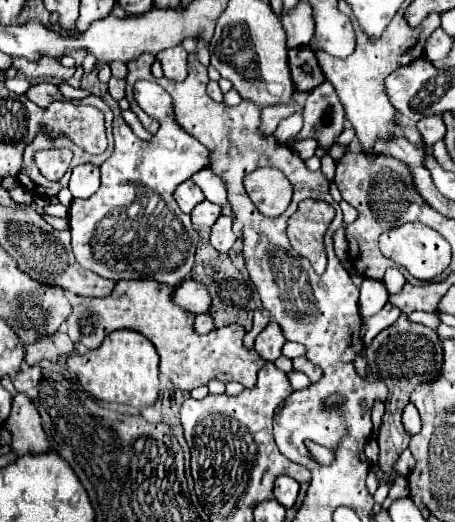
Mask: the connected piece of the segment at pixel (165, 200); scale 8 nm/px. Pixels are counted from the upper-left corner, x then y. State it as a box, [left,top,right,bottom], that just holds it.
[68,81,210,287]

